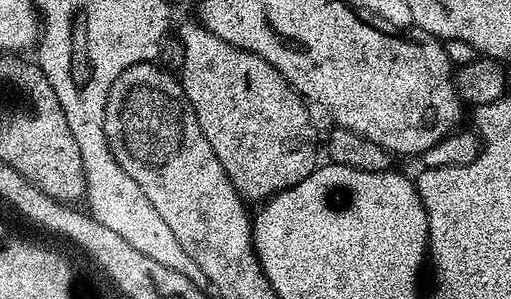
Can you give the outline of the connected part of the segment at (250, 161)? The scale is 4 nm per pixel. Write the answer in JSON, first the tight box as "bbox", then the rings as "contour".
{"bbox":[179,19,321,203],"contour":[[[191,19],[179,29],[179,45],[183,48],[181,84],[213,155],[221,159],[221,167],[244,202],[262,203],[283,189],[301,183],[320,164],[321,153],[315,150],[315,129],[311,126],[308,102],[265,59],[217,39],[213,31]]]}

